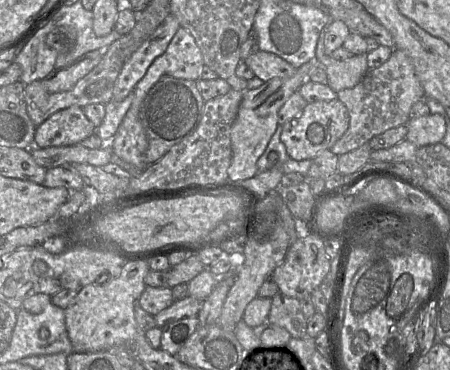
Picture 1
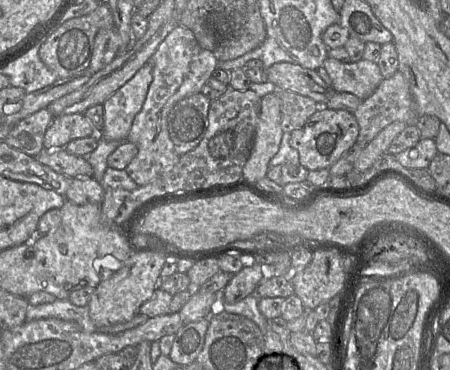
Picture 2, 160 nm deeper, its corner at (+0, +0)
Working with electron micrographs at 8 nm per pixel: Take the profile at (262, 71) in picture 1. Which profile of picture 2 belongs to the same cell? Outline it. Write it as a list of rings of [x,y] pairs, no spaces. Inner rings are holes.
[[[278,62],[265,70],[268,81],[279,90],[309,97],[319,105],[325,105],[336,93],[318,75],[316,70],[298,64]]]

